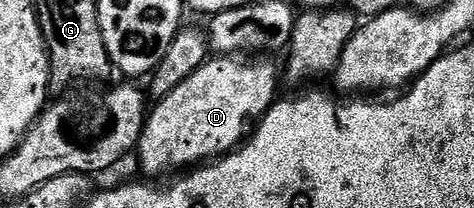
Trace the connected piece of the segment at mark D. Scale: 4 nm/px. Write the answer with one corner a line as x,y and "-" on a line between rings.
219,55
216,56
214,59
209,59
207,60
207,62
205,62
205,64
203,64
203,66
200,67
200,69
198,69
197,71
193,71
193,75
189,75
189,79
185,79
185,83
181,83
181,87
177,87
174,91
172,91
172,93
165,98
162,98
162,100
160,100
158,102
159,105
154,108
152,108
150,110
149,116
147,118
147,123
146,125
143,126
143,134
139,136
139,147
137,150
137,158
139,157
139,165
141,168
144,169
145,172
148,173
149,176
151,177
159,177
162,175
162,173
171,173
174,171
174,169
183,169
186,170
188,167
195,167
198,166
200,163
207,163
210,162
212,159
218,159
238,148
240,148
240,146
242,146
244,144
244,142
246,142
248,140
249,134
252,132
252,130
254,130
256,128
256,126
258,126
259,122
263,120
263,116
265,116
267,114
267,110
271,108
272,105
275,104
276,100
277,100
277,94
275,94
275,92
278,91
279,89
279,81
280,81
280,85
281,85
281,69
279,66
279,69
277,66
274,65
273,62
271,61
251,61
248,63
248,65
246,65
245,62
243,61
235,61
235,60
239,60
239,59
232,59
230,56
227,55

